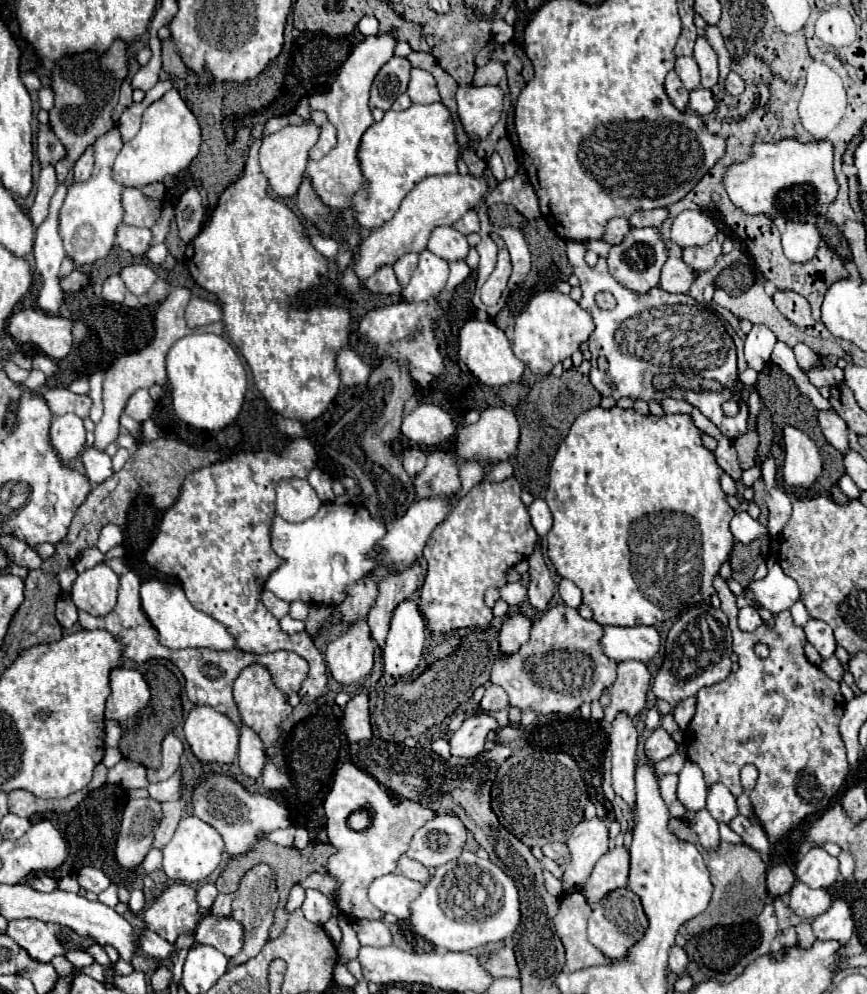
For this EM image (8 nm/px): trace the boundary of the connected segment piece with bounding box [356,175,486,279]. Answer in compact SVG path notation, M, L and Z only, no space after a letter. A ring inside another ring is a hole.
M438 175L422 179L402 201L396 215L384 223L384 227L372 231L362 245L358 247L358 263L356 263L356 275L360 279L366 279L372 275L380 265L392 265L400 255L404 253L420 253L426 249L430 231L438 225L454 225L466 209L472 209L482 193L486 191L486 179L474 179L472 175Z

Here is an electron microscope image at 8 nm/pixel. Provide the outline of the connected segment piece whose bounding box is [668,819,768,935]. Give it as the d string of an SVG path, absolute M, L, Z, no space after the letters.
M672 819L668 823L668 827L672 827L674 835L678 835L680 839L690 841L698 847L698 851L702 853L702 857L708 865L712 885L714 885L714 893L712 893L708 909L686 923L686 931L690 935L696 935L696 933L716 927L716 925L732 925L732 923L748 921L748 919L752 919L752 915L756 915L756 911L760 911L760 907L764 907L764 899L768 897L766 863L762 861L758 851L754 851L746 843L726 843L726 841L720 841L720 845L714 849L704 849L698 841L698 835L692 831L692 827L686 821Z

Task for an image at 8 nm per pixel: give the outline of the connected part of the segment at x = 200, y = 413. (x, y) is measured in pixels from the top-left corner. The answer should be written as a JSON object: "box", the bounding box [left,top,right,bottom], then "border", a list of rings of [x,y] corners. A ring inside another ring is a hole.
{"box":[166,333,248,431],"border":[[[192,333],[178,339],[166,355],[166,371],[174,413],[180,421],[196,429],[220,431],[238,417],[248,387],[248,375],[234,345],[226,337]]]}

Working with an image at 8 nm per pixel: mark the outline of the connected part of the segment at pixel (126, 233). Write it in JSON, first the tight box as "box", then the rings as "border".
{"box":[116,225,152,255],"border":[[[120,225],[116,239],[124,251],[130,251],[132,255],[144,255],[152,241],[152,229]]]}

